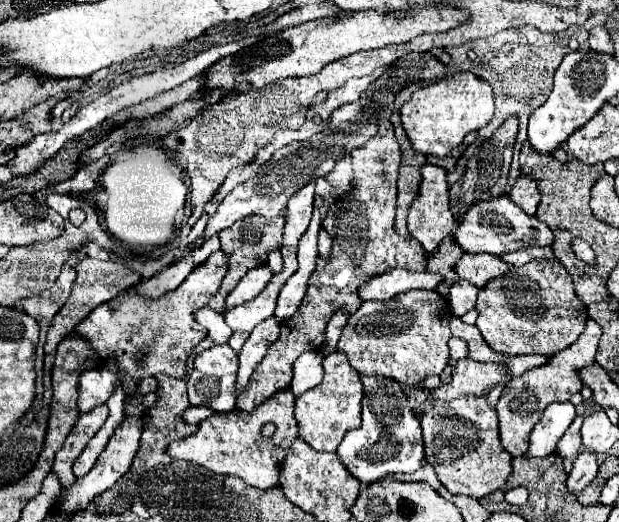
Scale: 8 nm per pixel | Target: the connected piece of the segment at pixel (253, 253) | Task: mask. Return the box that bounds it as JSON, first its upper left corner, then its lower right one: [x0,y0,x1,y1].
[208,216,284,312]

